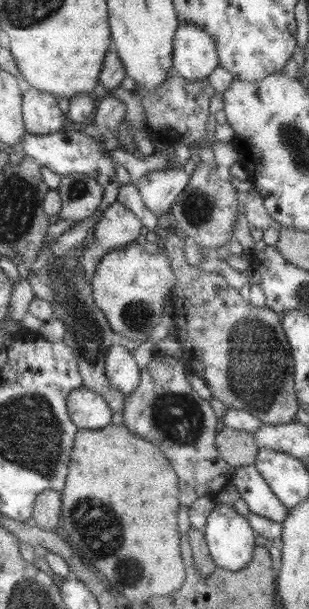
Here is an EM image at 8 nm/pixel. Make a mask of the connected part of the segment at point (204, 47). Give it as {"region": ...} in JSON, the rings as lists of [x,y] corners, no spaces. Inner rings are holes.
{"region":[[[181,22],[173,42],[173,67],[181,77],[193,81],[208,78],[220,65],[212,36],[197,24]]]}

